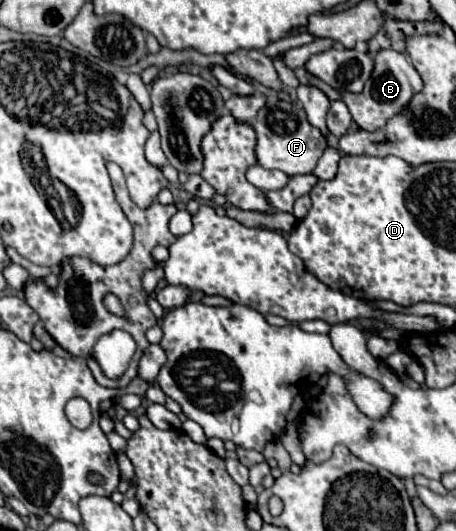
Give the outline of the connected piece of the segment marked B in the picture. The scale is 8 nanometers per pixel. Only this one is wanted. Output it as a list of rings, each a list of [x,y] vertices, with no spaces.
[[[385,49],[385,51],[379,51],[375,55],[375,69],[371,73],[371,79],[365,83],[365,89],[361,93],[341,91],[341,99],[349,107],[353,121],[361,129],[373,133],[377,129],[383,129],[391,117],[405,111],[409,107],[411,97],[415,93],[419,93],[421,89],[423,89],[423,81],[419,77],[419,73],[415,71],[413,63],[409,63],[409,59],[403,53]]]

